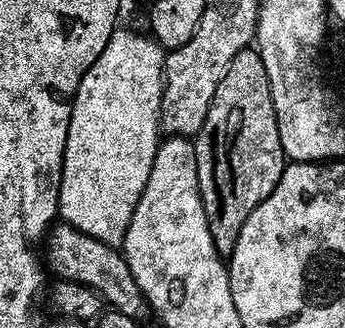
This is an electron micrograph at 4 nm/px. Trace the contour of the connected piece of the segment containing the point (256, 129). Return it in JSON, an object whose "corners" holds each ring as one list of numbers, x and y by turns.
{"corners":[[256,49,241,50,215,88,215,100,207,108,207,120,192,139,197,161,197,187,203,200,203,212,211,228,218,255,233,253,239,228,255,208,279,184,287,159,279,140,279,124,271,96,267,68]]}

